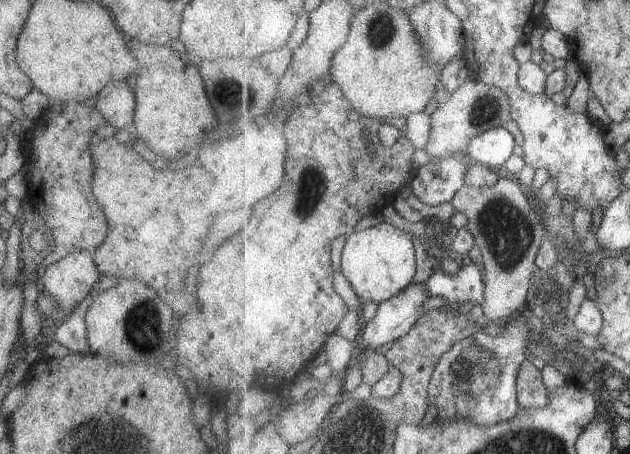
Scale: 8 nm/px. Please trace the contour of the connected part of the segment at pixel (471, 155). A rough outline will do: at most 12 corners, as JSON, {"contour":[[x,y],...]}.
{"contour":[[488,129],[467,146],[468,159],[502,168],[514,155],[516,136]]}

